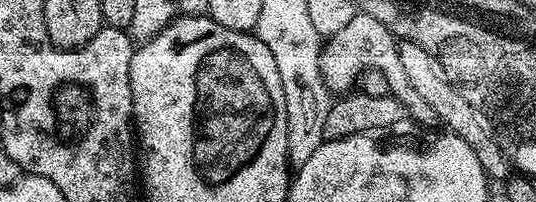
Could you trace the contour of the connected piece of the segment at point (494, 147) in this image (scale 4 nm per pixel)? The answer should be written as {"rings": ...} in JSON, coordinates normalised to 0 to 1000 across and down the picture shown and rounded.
{"rings":[[[752,198],[744,218],[744,282],[748,332],[756,342],[756,366],[763,386],[763,426],[771,426],[771,446],[778,446],[778,470],[808,545],[813,599],[821,619],[826,609],[834,629],[828,639],[840,668],[860,683],[860,703],[869,703],[875,743],[890,762],[890,802],[897,802],[897,842],[905,842],[910,896],[944,896],[955,866],[957,817],[931,713],[924,629],[912,604],[912,584],[905,584],[905,564],[875,525],[868,485],[860,485],[845,406],[838,406],[838,366],[830,366],[823,307],[815,307],[815,287],[800,267],[800,248],[785,248],[785,228],[778,228],[778,208],[769,198]]]}

